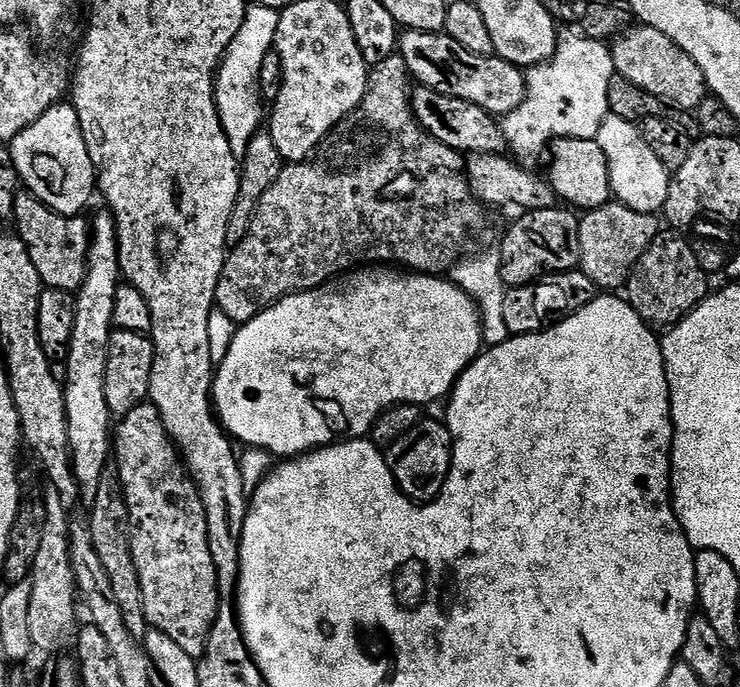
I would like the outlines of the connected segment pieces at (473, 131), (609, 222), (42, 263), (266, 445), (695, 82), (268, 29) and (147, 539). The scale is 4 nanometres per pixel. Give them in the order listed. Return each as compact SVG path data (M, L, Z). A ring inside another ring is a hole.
M420 86L412 93L412 109L420 127L434 138L438 138L438 142L450 146L455 152L504 154L509 151L508 139L504 136L501 121L474 102L438 94L438 90Z
M609 202L600 208L587 209L580 216L580 229L578 230L578 242L580 243L579 271L590 278L590 282L596 284L600 290L620 290L625 287L630 274L635 270L636 264L646 254L646 250L654 242L654 238L661 235L661 221L653 214L642 214L638 210L630 210L630 206L619 202Z
M27 190L17 191L11 219L16 220L14 231L26 246L26 250L30 254L30 262L34 262L34 266L38 269L38 278L44 287L66 290L73 294L79 292L88 273L88 251L92 245L92 229L89 221L83 215L63 216L58 214L53 208L43 204L33 192Z
M364 266L353 270L335 280L329 280L315 292L299 292L287 296L272 304L262 314L250 322L239 325L236 337L230 346L230 354L215 369L212 381L212 403L214 411L225 432L233 441L249 448L261 448L276 458L295 458L305 452L314 452L328 444L335 444L341 438L358 440L367 437L376 421L398 404L425 406L449 395L463 372L476 361L484 344L484 329L481 323L480 309L474 301L451 279L430 276L422 272L401 270L396 266Z
M632 26L623 34L615 37L611 41L610 47L612 61L616 67L616 76L626 78L626 82L634 82L634 86L654 94L654 98L658 98L663 104L668 105L669 109L681 108L679 110L681 113L695 113L696 108L710 94L708 83L698 66L698 62L694 62L694 58L690 58L690 54L682 51L673 40L666 38L666 34L662 34L662 30L654 30L647 26Z
M253 3L253 8L251 5L245 11L242 27L238 34L234 34L234 42L230 42L224 59L220 62L220 70L216 73L216 108L223 114L225 123L230 124L234 116L242 123L244 137L241 138L239 147L244 150L251 146L257 132L261 131L263 124L260 123L263 120L265 123L266 120L266 104L260 95L260 71L266 54L275 49L279 21L280 12L277 9ZM231 108L238 109L233 112Z
M151 402L139 404L130 414L119 417L114 428L114 468L124 487L126 506L130 514L130 534L134 564L142 582L142 598L149 625L178 642L190 658L199 661L206 650L208 635L216 612L220 609L218 578L214 558L210 558L210 542L206 530L206 510L202 506L196 482L188 475L178 449L164 429L162 418Z

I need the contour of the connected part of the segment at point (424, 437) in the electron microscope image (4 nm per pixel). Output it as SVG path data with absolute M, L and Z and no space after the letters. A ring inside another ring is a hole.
M421 419L414 430L402 434L398 442L386 449L388 465L396 479L396 485L417 502L436 500L452 469L452 430L447 423L439 424L436 420Z

